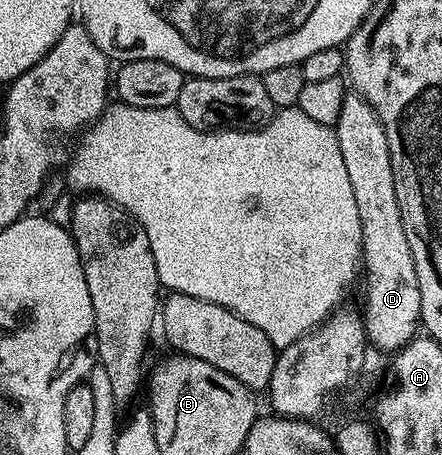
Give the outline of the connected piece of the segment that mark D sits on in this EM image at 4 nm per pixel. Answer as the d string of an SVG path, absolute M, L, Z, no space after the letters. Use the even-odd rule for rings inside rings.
M358 93L348 94L347 100L341 105L341 117L333 128L337 137L337 145L341 145L341 155L345 157L345 173L349 173L349 185L353 185L353 197L357 197L357 209L361 217L361 231L363 233L363 264L367 275L367 311L365 310L365 326L367 328L367 338L370 346L375 347L379 351L388 351L394 353L402 349L402 347L413 338L416 338L417 332L421 327L421 289L417 279L417 269L413 261L413 249L409 245L409 237L405 233L405 225L401 221L401 209L397 205L397 189L395 188L395 178L393 177L393 161L389 153L389 141L385 137L385 129L381 125L381 121L377 117L377 113L363 100L362 95Z

